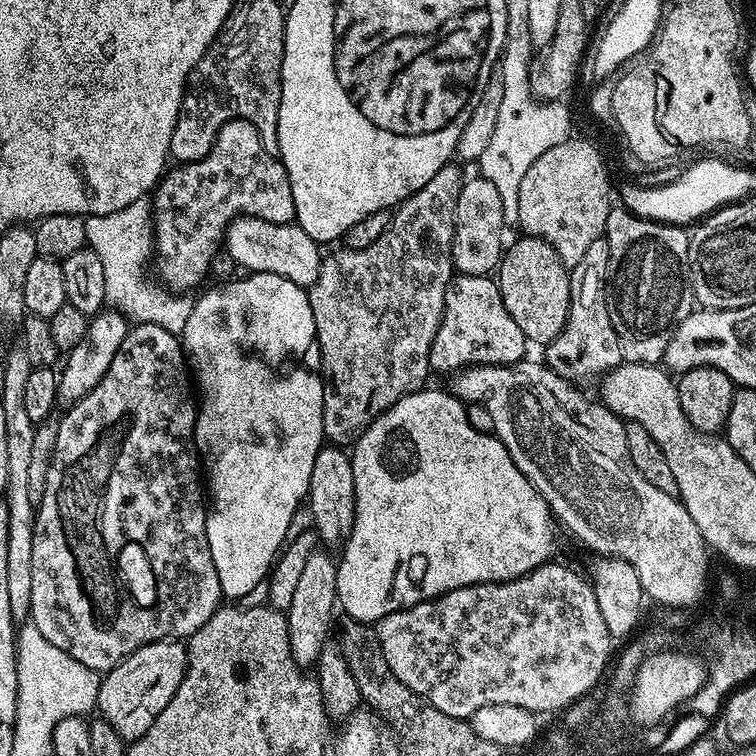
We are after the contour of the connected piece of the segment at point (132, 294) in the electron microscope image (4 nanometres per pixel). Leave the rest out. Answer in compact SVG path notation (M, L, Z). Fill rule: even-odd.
M147 197L136 199L112 214L87 217L84 225L87 247L98 254L105 274L105 305L123 313L129 323L158 325L177 334L183 333L193 301L187 295L168 291L157 281L152 282L145 276L144 268L153 257L155 245L151 201Z

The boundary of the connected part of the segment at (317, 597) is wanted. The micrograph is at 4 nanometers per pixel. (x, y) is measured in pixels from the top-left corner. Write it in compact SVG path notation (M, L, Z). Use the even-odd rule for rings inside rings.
M313 550L306 558L306 566L303 567L299 583L295 586L294 598L291 599L290 606L286 611L290 650L302 666L315 665L317 658L322 654L322 646L330 639L331 632L328 631L332 628L332 611L337 611L338 608L336 598L337 563L335 555L331 556L328 552Z

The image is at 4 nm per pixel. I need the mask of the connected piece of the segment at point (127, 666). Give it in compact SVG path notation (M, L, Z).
M159 640L140 647L101 677L96 699L99 715L114 726L125 743L132 743L166 710L166 702L174 698L187 668L188 650L180 640Z

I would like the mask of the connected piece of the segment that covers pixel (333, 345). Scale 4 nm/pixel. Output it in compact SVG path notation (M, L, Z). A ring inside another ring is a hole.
M456 162L444 164L426 186L397 204L391 213L388 229L378 242L370 242L365 248L341 247L340 252L332 252L329 256L327 253L320 262L318 282L307 289L322 372L330 389L324 393L324 435L333 445L351 445L370 422L394 406L394 402L421 391L429 383L430 350L442 322L448 283L454 275L454 218L458 210L458 194L466 179L459 166Z

